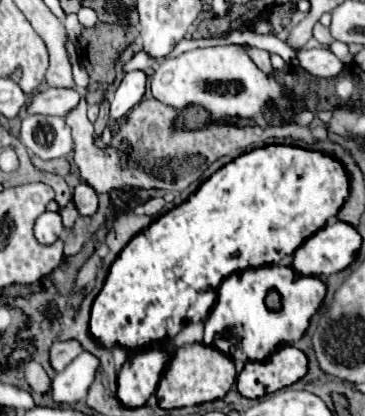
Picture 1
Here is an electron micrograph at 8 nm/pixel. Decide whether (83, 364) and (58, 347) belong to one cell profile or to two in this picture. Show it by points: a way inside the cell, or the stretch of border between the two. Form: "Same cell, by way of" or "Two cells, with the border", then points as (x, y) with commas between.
Two cells, with the border (57, 373), (62, 372), (75, 358), (77, 358), (77, 356), (79, 356), (79, 354), (81, 354), (81, 352), (84, 351)

